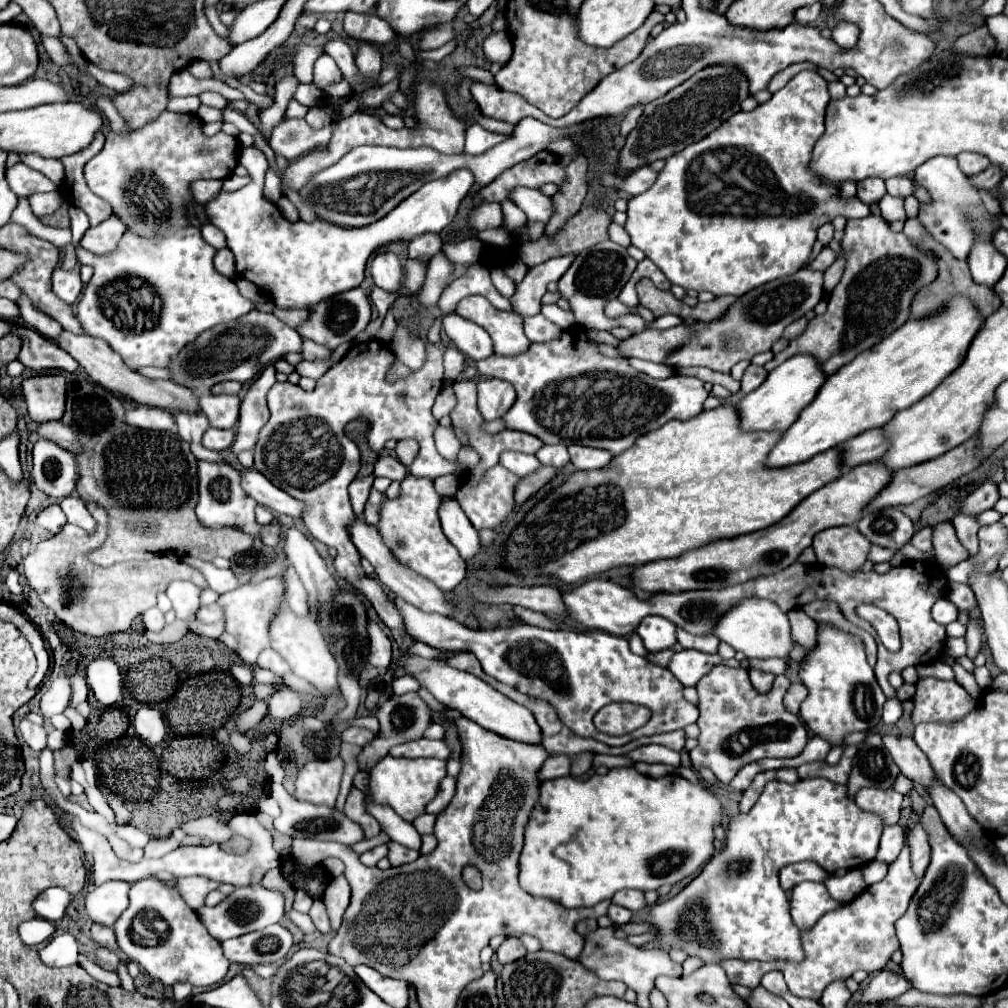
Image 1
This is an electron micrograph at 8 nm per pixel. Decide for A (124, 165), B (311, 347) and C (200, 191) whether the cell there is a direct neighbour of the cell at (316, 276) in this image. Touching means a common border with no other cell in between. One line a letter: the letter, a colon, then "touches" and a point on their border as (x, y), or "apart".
A: touches (237, 155)
B: apart
C: touches (214, 197)

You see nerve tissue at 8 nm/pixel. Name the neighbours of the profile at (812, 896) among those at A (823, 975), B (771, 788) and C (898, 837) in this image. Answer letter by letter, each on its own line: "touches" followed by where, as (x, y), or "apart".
A: touches (820, 917)
B: touches (790, 913)
C: apart

